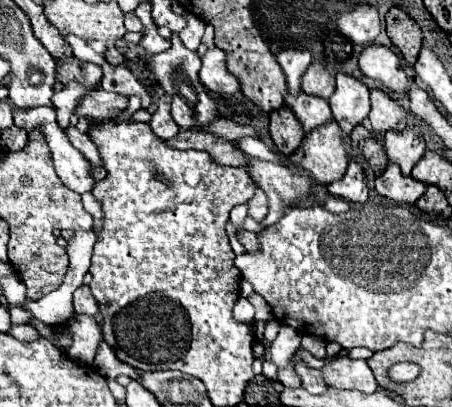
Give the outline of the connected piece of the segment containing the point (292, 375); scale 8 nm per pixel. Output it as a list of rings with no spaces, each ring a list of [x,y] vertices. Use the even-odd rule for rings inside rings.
[[[294,358],[288,362],[286,368],[278,368],[278,380],[280,380],[286,388],[300,388],[300,386],[302,386],[300,376],[294,372]]]

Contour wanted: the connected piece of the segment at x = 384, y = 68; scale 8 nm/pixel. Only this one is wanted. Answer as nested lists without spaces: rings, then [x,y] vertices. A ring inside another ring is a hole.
[[[378,44],[366,46],[360,54],[360,70],[368,78],[382,82],[384,88],[396,94],[408,92],[408,78],[404,74],[400,58],[392,48],[378,46]]]

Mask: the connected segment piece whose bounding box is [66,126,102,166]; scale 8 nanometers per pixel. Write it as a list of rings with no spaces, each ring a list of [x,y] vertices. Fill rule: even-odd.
[[[70,126],[70,128],[66,130],[66,134],[68,134],[68,140],[72,142],[72,146],[74,146],[76,150],[80,150],[80,152],[84,154],[84,158],[92,162],[92,166],[102,166],[102,158],[100,158],[98,150],[96,150],[96,144],[88,138],[88,134],[78,132],[74,126]]]

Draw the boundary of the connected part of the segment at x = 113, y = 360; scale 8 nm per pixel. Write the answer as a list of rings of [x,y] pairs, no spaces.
[[[100,342],[100,348],[96,352],[96,360],[92,364],[104,378],[108,380],[114,380],[116,376],[128,376],[132,380],[138,380],[138,370],[124,364],[124,362],[118,362],[118,358],[114,356],[114,352],[106,346],[106,342]]]

